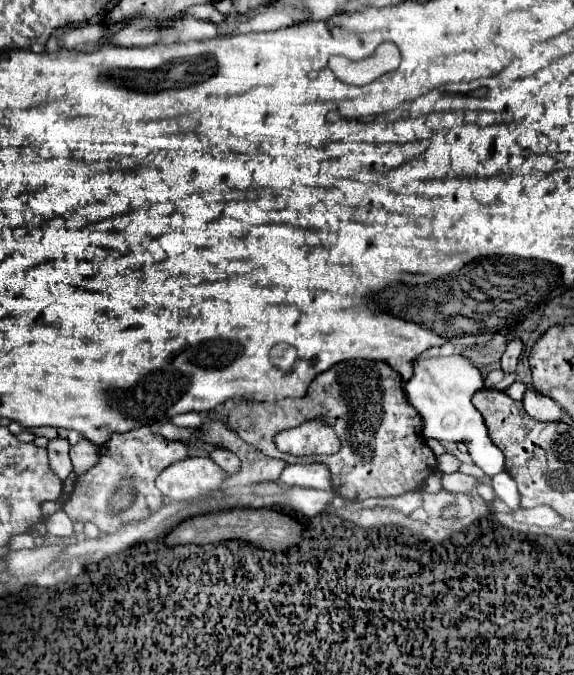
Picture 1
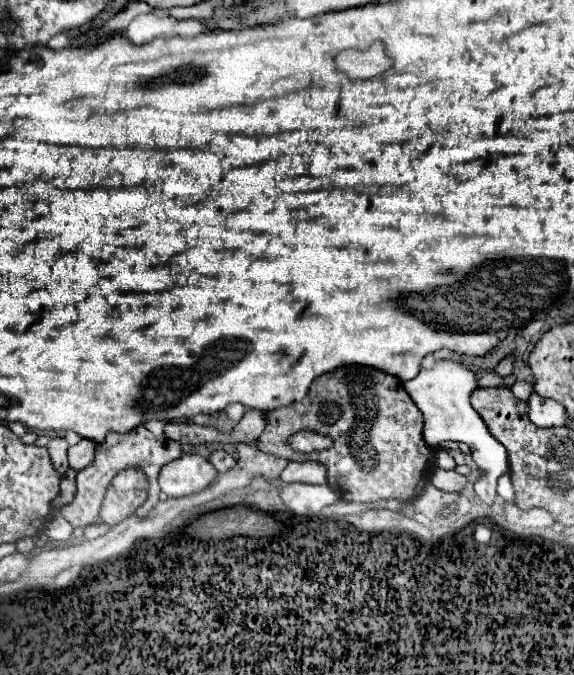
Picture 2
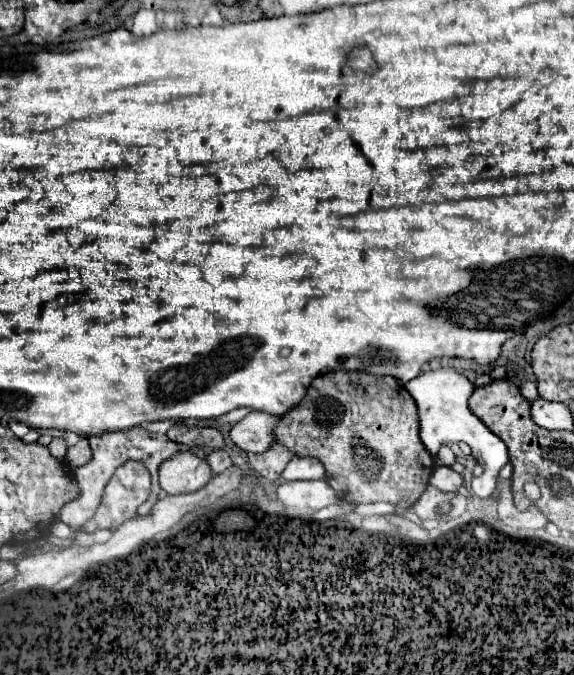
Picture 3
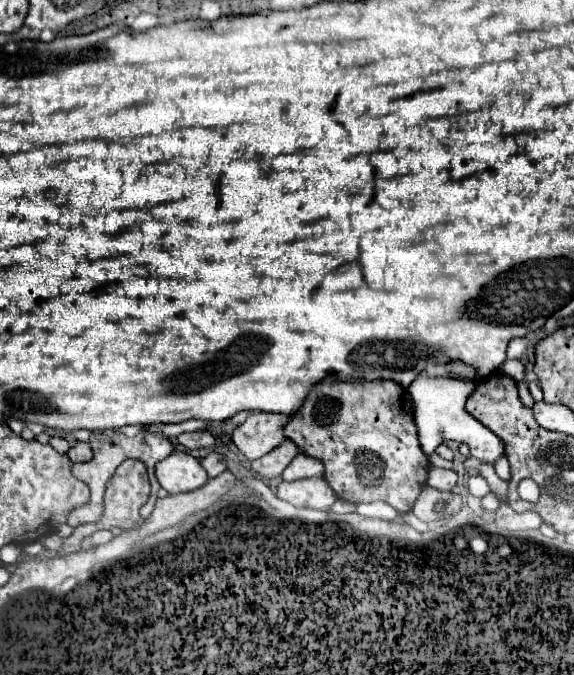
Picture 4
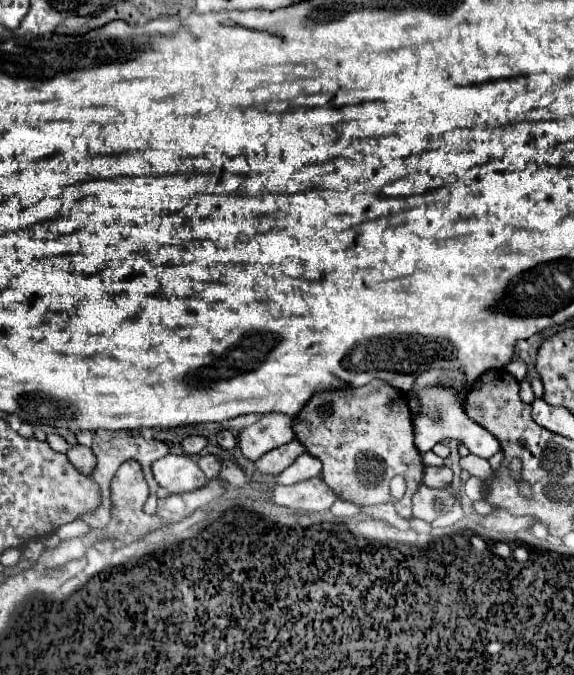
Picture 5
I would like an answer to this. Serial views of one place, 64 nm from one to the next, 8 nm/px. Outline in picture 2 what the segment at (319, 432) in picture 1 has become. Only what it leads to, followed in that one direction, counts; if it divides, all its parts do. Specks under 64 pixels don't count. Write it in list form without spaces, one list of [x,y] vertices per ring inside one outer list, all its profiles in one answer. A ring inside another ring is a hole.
[[[300,430],[289,438],[289,444],[296,452],[320,452],[320,450],[330,450],[332,448],[332,438],[324,434],[316,434],[312,430]]]

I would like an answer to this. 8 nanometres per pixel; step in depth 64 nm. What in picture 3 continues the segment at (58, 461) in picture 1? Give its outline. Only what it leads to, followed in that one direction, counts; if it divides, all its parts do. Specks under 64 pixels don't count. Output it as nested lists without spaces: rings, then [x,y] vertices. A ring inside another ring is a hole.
[[[54,438],[54,440],[50,442],[48,450],[50,450],[50,454],[52,454],[56,460],[64,460],[68,446],[66,446],[66,442],[64,442],[62,438]]]

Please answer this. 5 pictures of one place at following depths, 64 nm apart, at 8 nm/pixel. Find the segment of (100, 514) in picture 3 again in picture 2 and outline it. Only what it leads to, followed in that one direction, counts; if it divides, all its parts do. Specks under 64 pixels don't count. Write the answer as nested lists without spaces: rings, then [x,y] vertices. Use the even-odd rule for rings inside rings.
[[[128,468],[120,472],[112,480],[106,492],[106,498],[100,510],[100,522],[114,526],[124,518],[132,516],[134,510],[146,500],[146,492],[148,492],[148,484],[140,470]]]

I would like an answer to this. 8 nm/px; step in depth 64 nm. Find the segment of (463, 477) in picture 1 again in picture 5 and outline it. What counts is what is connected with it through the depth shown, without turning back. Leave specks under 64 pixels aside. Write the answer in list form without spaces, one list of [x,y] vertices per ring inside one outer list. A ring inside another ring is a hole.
[[[428,466],[424,470],[424,484],[428,488],[450,488],[452,484],[452,478],[454,478],[454,472],[450,468],[434,468],[434,466]]]

